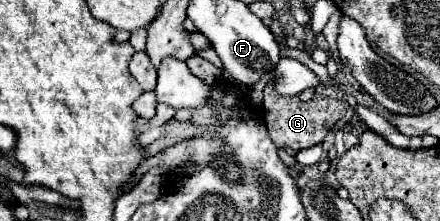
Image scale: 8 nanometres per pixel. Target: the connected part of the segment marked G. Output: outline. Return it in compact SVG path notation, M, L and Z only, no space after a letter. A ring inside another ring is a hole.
M268 83L264 88L262 105L262 117L271 130L271 140L277 142L277 146L287 146L293 150L311 148L327 136L327 132L335 126L337 120L345 116L345 104L335 98L325 98L315 94L309 102L299 100L299 96L281 96L281 94L269 94Z

